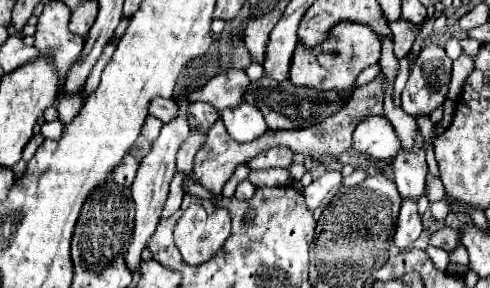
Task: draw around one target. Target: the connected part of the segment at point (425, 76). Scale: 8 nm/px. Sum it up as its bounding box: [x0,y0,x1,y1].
[402,45,452,115]

